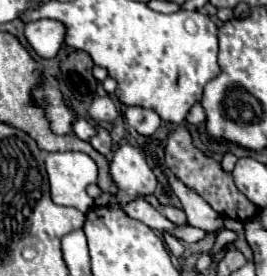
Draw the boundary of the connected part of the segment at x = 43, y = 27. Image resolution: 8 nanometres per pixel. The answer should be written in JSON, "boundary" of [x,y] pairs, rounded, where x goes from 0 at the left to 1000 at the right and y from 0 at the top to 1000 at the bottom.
{"boundary":[[[146,69],[124,83],[101,83],[94,105],[94,141],[116,163],[116,178],[154,207],[154,214],[199,214],[236,156],[243,134],[243,91],[199,69]]]}

